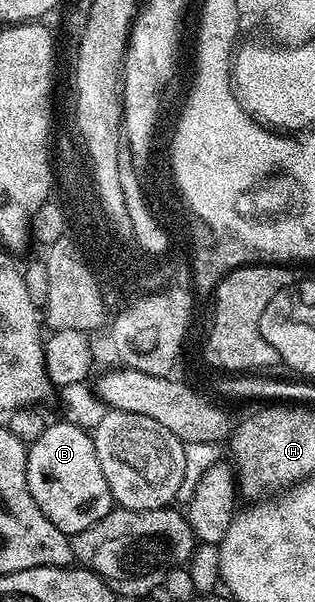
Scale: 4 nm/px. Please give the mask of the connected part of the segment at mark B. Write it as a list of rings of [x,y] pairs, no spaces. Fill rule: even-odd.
[[[66,421],[52,422],[45,433],[28,446],[27,488],[29,493],[33,493],[33,501],[37,501],[41,513],[45,513],[45,517],[49,517],[49,521],[69,537],[81,533],[81,529],[89,529],[89,525],[101,521],[101,517],[113,509],[111,490],[105,481],[105,473],[101,473],[101,461],[97,461],[94,438],[78,425]]]

